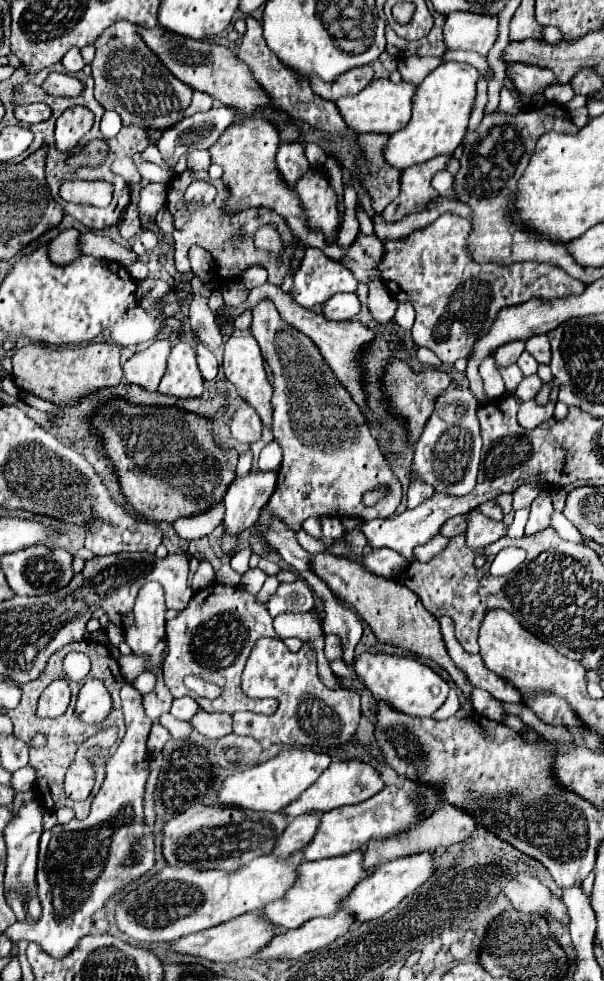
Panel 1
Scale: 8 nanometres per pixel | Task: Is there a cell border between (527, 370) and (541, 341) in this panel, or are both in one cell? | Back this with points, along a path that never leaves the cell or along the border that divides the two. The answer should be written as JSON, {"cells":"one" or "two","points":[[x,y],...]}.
{"cells":"two","points":[[525,351],[528,351],[538,361],[539,365]]}

